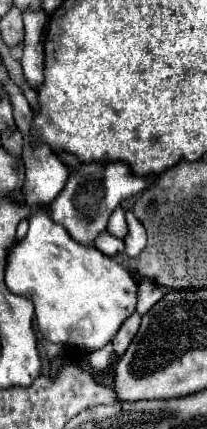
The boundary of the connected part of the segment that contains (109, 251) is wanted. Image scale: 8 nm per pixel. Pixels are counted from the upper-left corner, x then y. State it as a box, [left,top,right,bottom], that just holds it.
[94,231,124,257]

